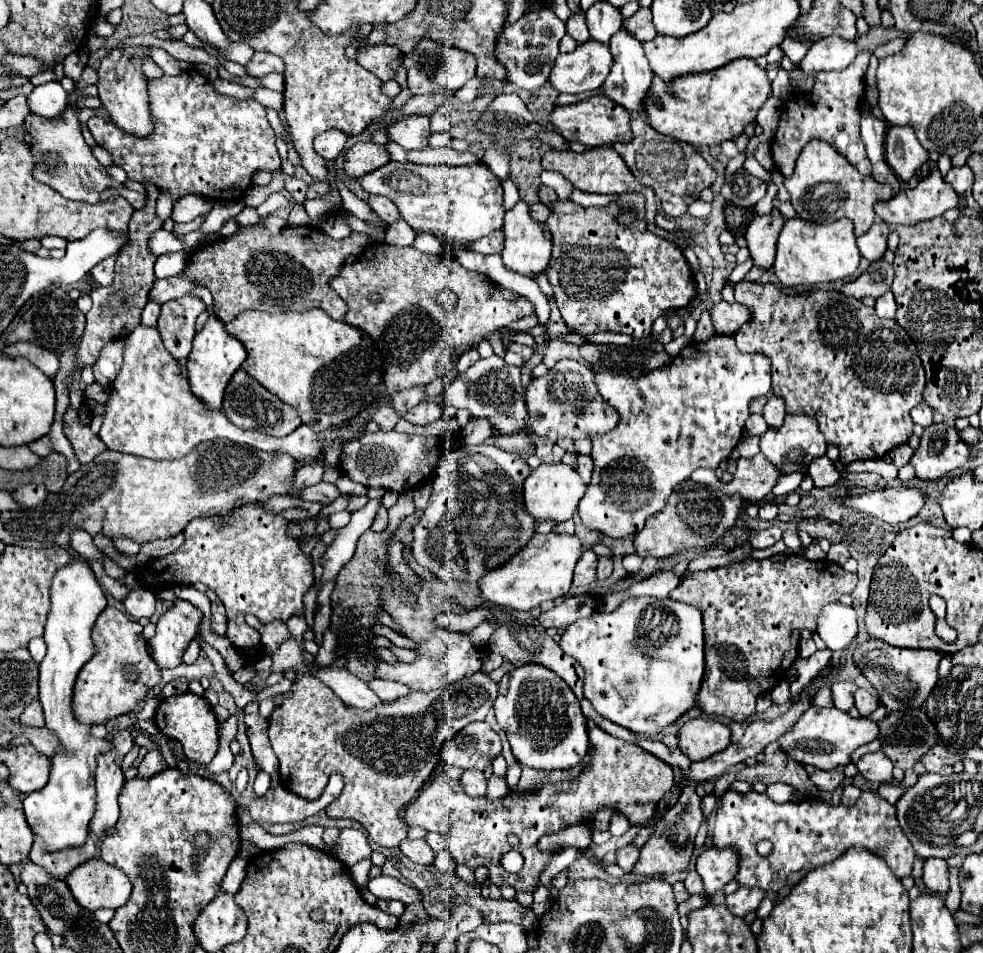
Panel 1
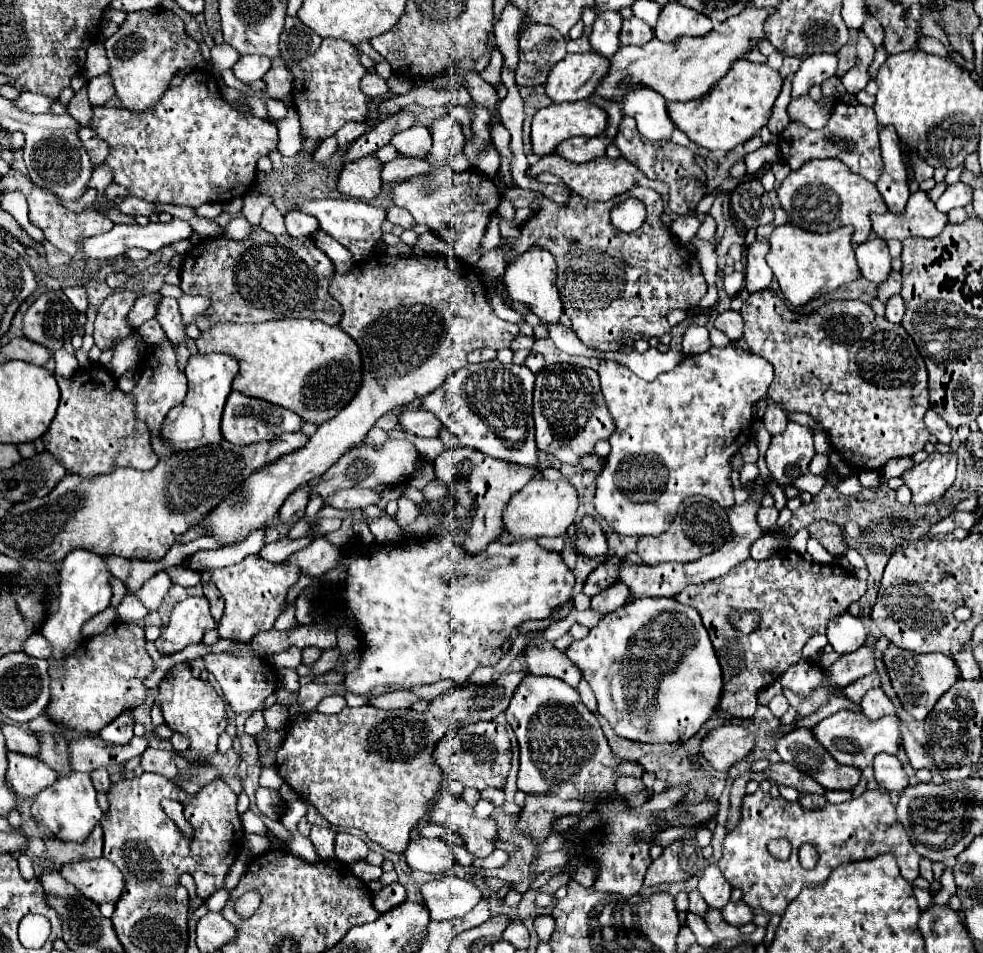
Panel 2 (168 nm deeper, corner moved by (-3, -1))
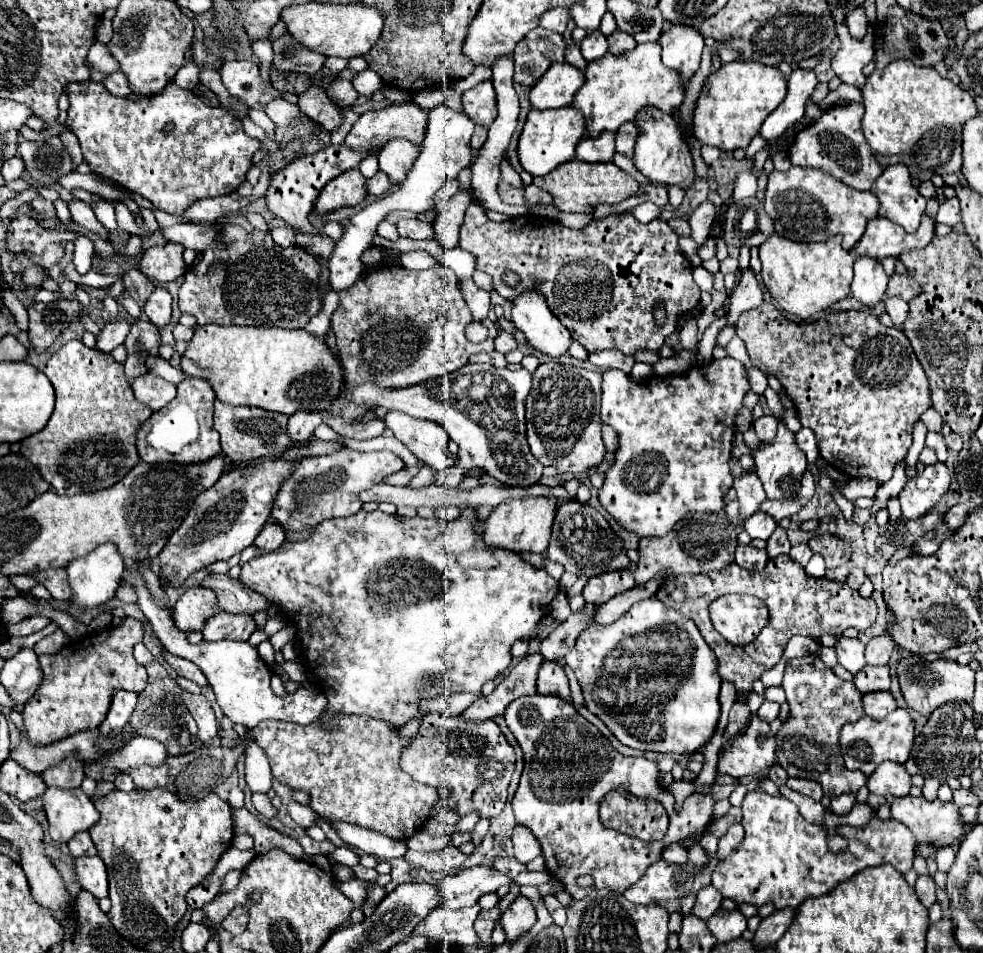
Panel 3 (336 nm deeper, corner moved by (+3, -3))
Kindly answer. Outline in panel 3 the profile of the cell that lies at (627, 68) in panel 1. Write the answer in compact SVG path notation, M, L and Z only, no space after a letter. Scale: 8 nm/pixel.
M646 110L642 116L638 116L636 124L640 128L640 136L636 140L632 156L636 170L642 172L654 186L678 186L682 190L688 190L696 178L694 162L674 116L662 114L658 110Z

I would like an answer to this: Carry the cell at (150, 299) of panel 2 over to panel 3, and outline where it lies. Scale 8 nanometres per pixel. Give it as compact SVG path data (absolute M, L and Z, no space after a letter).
M114 320L114 322L106 322L104 328L100 330L98 338L96 338L96 350L100 352L112 352L118 344L122 344L126 340L130 332L130 324L124 320Z

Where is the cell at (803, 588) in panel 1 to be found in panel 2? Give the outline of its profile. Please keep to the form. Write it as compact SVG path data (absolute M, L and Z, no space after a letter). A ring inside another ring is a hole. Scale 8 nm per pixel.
M782 548L764 562L754 562L752 558L748 558L736 568L732 568L728 574L714 578L712 582L688 586L680 594L676 594L676 600L680 604L694 606L700 612L702 622L714 644L714 650L716 650L716 656L718 656L718 662L720 662L722 674L724 674L724 694L720 698L718 708L722 712L732 714L734 718L748 720L754 716L754 712L758 708L758 692L762 688L770 686L772 682L776 682L784 674L784 670L788 670L788 666L796 664L802 658L802 648L808 642L808 638L814 634L824 634L826 624L834 616L846 612L848 604L858 600L864 592L866 592L866 582L852 576L846 568L842 568L838 564L806 562L798 552ZM734 610L758 612L758 616L760 616L758 628L752 634L744 634L744 632L736 630L734 626L730 626L730 614Z

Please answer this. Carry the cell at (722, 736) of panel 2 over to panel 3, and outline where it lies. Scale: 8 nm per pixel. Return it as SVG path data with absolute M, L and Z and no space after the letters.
M754 718L746 734L720 754L718 770L740 780L744 776L762 776L774 764L778 764L776 738L766 722Z

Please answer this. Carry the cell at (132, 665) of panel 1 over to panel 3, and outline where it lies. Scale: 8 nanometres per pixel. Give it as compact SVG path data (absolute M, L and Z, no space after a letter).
M122 618L120 626L112 626L96 636L70 642L52 656L40 656L44 680L22 710L22 736L34 746L46 746L76 732L98 728L106 718L114 690L142 692L146 686L146 668L140 666L132 654L132 648L142 642L142 638L142 622L134 618Z

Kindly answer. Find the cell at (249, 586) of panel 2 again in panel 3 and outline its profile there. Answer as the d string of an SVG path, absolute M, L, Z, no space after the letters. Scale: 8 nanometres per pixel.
M218 614L206 620L206 628L202 628L204 640L218 642L218 640L248 640L250 634L256 630L252 616L240 614Z

